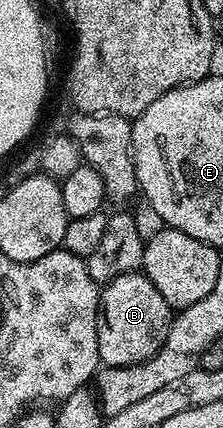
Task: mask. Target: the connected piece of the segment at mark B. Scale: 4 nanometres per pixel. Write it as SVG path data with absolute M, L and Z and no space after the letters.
M140 271L106 283L99 296L98 354L106 366L131 366L151 359L164 343L173 317L172 307L157 286Z

